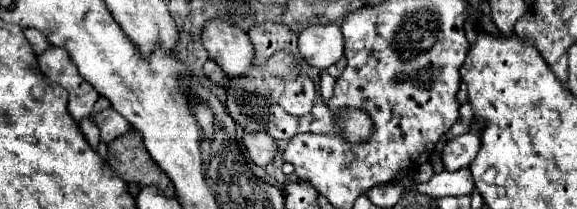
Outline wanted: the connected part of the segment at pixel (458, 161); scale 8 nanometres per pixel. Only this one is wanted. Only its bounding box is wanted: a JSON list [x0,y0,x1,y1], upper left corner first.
[442,133,480,171]

